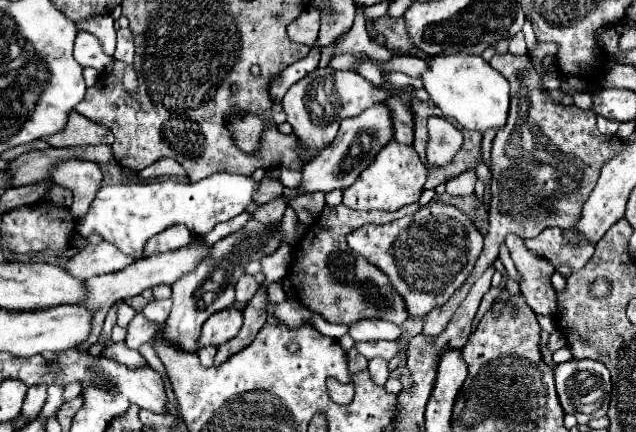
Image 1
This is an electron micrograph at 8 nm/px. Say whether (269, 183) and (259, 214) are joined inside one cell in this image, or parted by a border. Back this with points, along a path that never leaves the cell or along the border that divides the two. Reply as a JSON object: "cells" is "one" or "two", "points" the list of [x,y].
{"cells":"two","points":[[261,205],[282,195]]}

